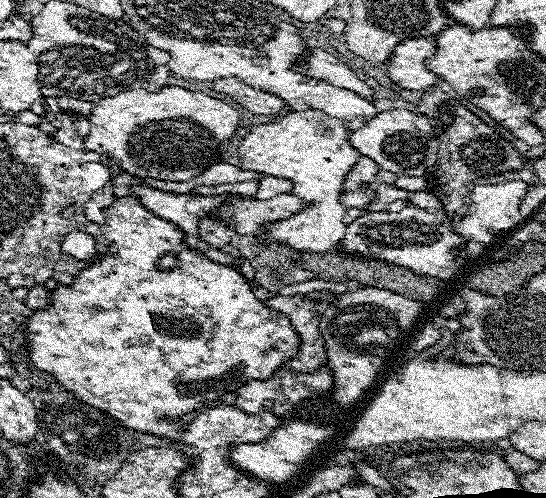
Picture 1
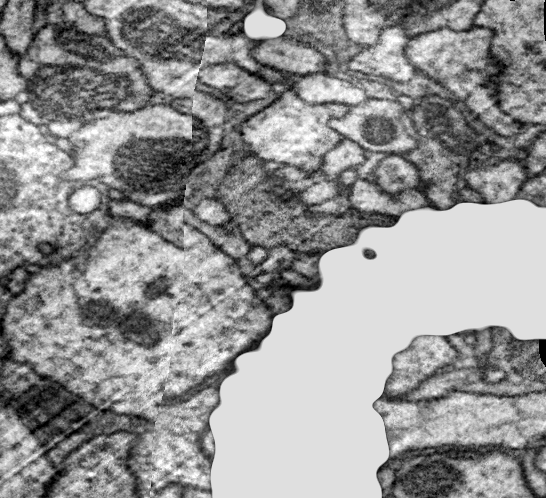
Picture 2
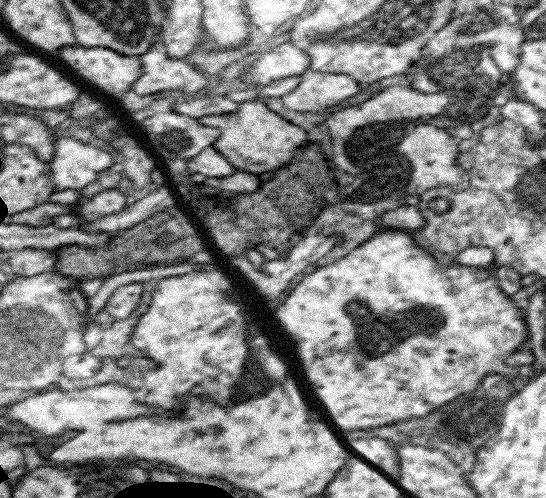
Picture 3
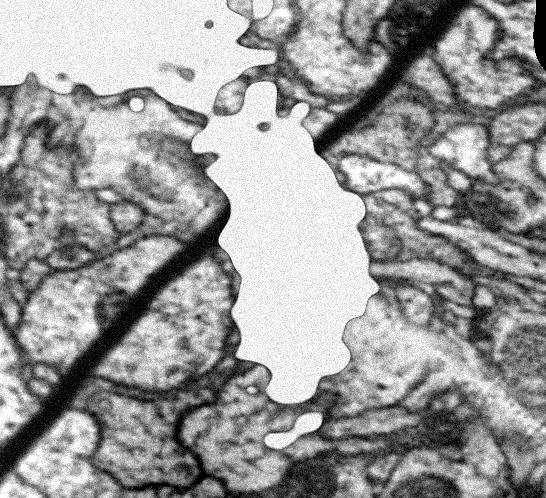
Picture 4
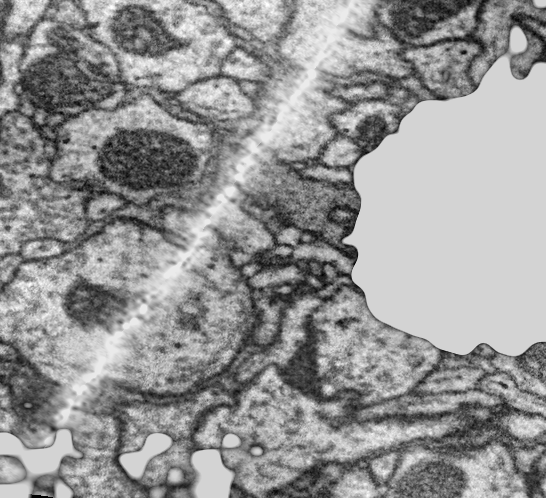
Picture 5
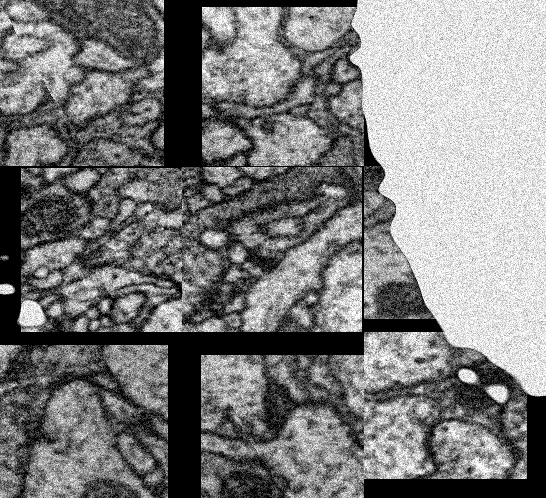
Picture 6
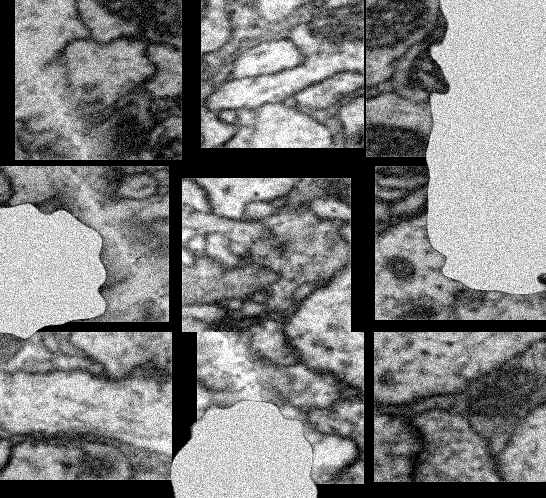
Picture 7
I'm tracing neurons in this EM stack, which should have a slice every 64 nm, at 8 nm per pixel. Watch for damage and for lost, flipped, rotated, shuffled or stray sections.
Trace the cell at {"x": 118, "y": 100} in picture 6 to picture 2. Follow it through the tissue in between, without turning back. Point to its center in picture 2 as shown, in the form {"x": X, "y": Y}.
{"x": 461, "y": 60}

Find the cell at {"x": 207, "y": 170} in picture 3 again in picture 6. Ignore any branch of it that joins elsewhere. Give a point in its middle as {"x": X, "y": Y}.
{"x": 216, "y": 171}

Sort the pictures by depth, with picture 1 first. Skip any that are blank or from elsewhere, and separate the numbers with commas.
1, 7, 2, 3, 5, 4, 6

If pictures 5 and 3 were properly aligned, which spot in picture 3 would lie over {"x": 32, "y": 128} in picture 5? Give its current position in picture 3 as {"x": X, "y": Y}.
{"x": 486, "y": 137}

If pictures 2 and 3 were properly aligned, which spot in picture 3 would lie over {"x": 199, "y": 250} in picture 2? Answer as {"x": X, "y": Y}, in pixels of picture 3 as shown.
{"x": 310, "y": 295}

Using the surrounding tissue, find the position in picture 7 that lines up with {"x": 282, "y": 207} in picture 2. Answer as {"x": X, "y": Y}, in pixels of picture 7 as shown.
{"x": 256, "y": 242}

